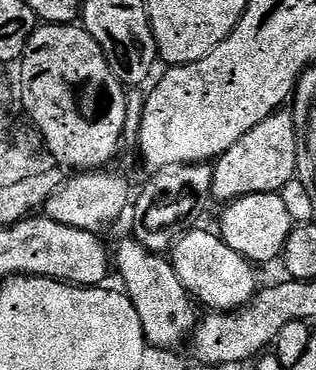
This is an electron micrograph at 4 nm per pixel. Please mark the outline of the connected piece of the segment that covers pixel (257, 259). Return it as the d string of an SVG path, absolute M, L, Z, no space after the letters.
M277 192L254 193L238 200L231 200L222 212L222 241L236 254L240 254L251 264L261 266L278 260L283 255L289 236L296 227L292 214L288 214L288 206L284 206L284 198Z

